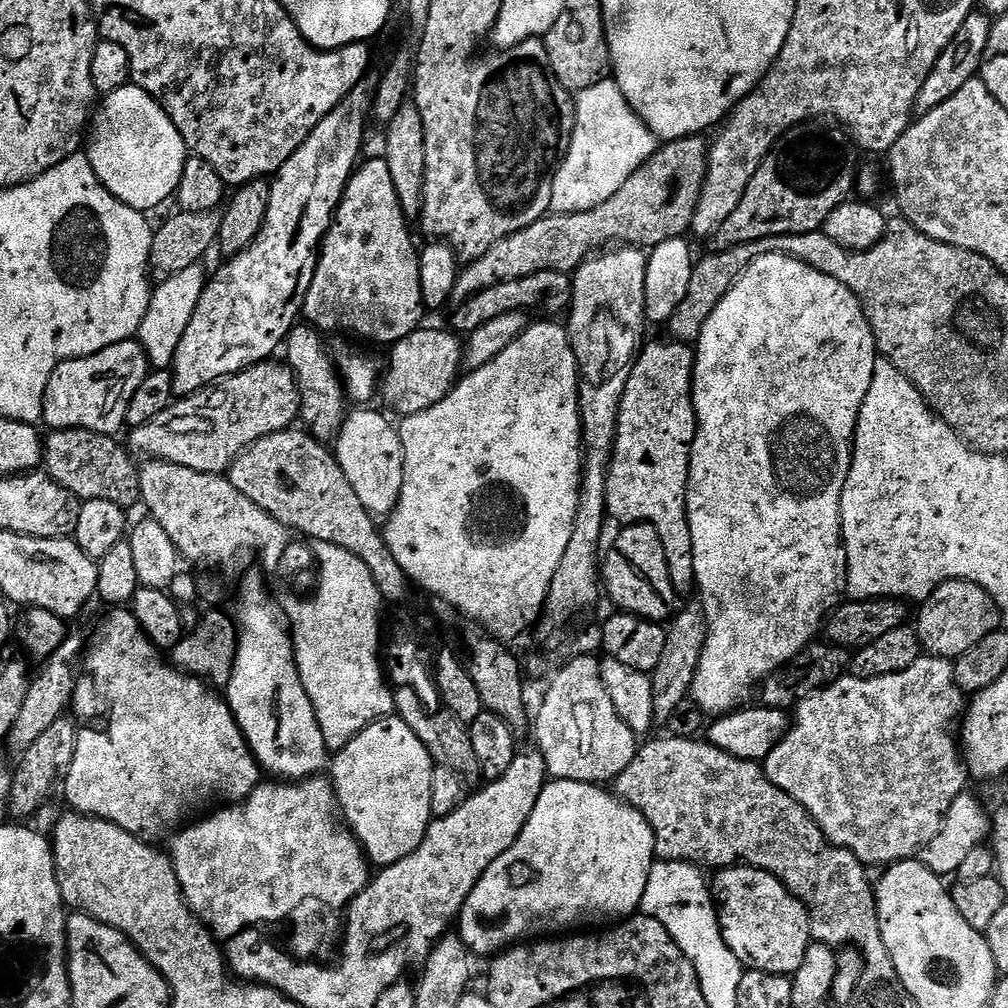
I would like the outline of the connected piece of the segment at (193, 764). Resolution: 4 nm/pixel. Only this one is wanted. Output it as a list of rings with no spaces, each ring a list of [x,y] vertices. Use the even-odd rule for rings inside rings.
[[[116,606],[110,612],[112,613],[101,622],[100,629],[97,630],[96,637],[92,640],[92,649],[89,652],[87,649],[86,655],[83,657],[82,671],[77,675],[76,686],[72,691],[72,700],[70,703],[71,715],[81,725],[84,723],[88,728],[80,726],[76,729],[74,762],[70,762],[68,775],[62,781],[62,792],[64,788],[64,796],[72,803],[69,805],[75,811],[85,816],[97,816],[100,820],[109,820],[112,824],[117,824],[122,830],[141,837],[145,841],[152,842],[155,841],[155,836],[166,835],[165,837],[167,837],[169,834],[175,833],[189,818],[195,817],[197,814],[203,813],[213,806],[239,804],[240,801],[245,800],[254,791],[257,784],[261,783],[262,769],[256,763],[256,757],[253,756],[244,735],[240,733],[240,727],[234,718],[231,708],[228,707],[227,699],[223,695],[215,696],[204,685],[207,683],[203,679],[197,678],[173,666],[165,657],[164,661],[160,657],[163,655],[158,651],[156,645],[150,642],[150,638],[142,630],[142,626],[138,622],[136,615],[127,607]]]

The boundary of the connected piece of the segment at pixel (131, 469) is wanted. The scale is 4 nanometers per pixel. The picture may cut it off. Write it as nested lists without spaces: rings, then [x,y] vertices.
[[[57,428],[47,434],[49,436],[43,441],[43,467],[53,480],[57,480],[77,500],[105,500],[125,510],[131,509],[131,504],[140,500],[137,461],[131,460],[133,457],[129,449],[125,445],[124,449],[116,438],[85,428]]]

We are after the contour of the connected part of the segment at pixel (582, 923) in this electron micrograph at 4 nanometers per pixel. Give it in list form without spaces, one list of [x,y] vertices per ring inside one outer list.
[[[549,779],[522,834],[482,874],[458,917],[458,935],[477,957],[499,954],[533,938],[552,938],[573,930],[596,930],[623,922],[641,911],[642,894],[656,856],[656,839],[646,818],[595,784]]]

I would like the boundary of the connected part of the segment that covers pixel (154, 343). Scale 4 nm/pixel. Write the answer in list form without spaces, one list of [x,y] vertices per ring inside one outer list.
[[[200,262],[186,266],[186,270],[178,270],[178,274],[163,277],[153,289],[150,306],[140,323],[138,339],[149,361],[157,369],[167,369],[171,365],[178,342],[182,342],[182,334],[186,334],[186,326],[194,316],[194,306],[198,306],[198,298],[202,298],[206,283],[203,266]]]

